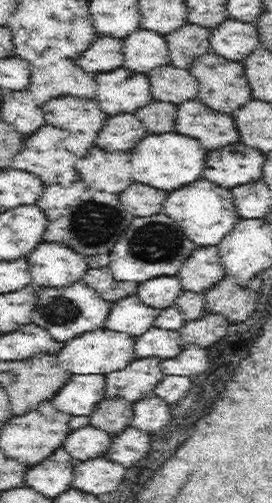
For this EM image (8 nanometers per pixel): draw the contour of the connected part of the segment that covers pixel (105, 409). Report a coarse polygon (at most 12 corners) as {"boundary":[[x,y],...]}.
{"boundary":[[104,399],[90,424],[111,434],[124,432],[134,404]]}

